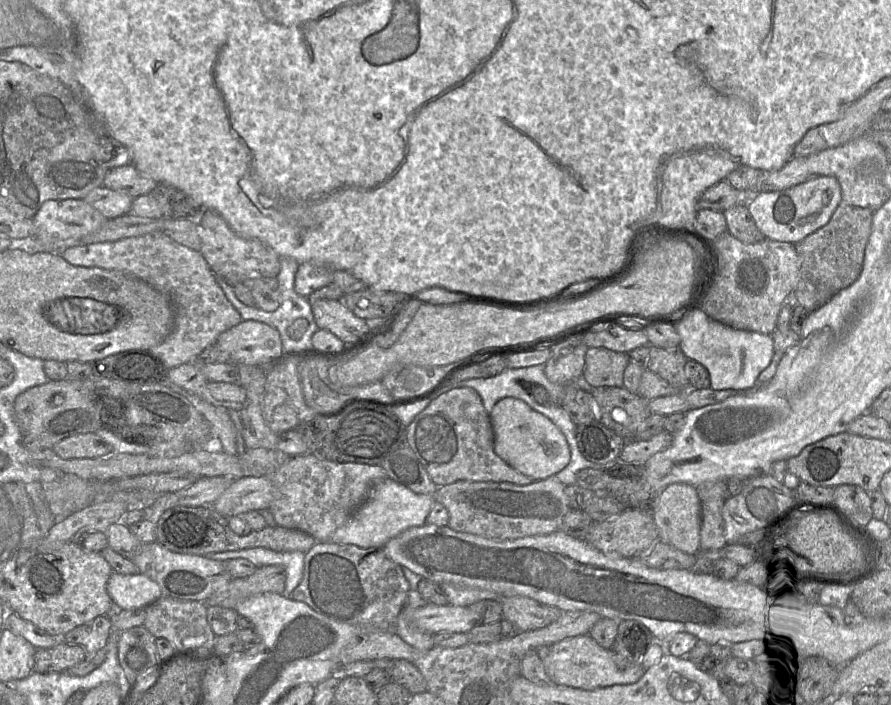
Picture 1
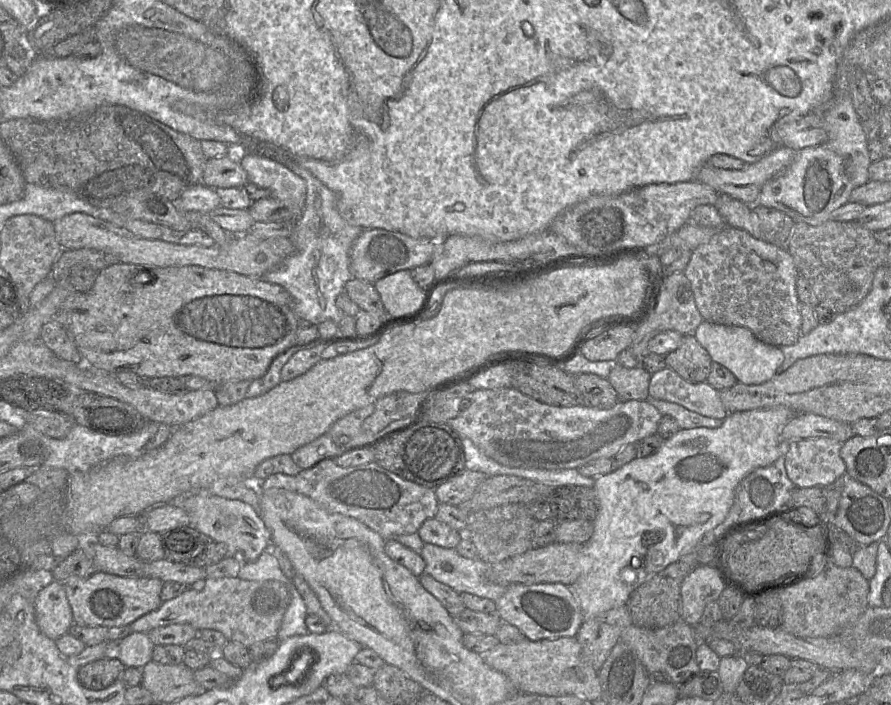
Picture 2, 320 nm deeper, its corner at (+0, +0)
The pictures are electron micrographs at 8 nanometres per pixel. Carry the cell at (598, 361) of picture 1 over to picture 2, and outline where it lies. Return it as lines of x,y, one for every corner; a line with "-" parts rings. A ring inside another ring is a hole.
616,363
607,379
616,390
620,401
647,400
649,397
651,374
641,364
627,368

